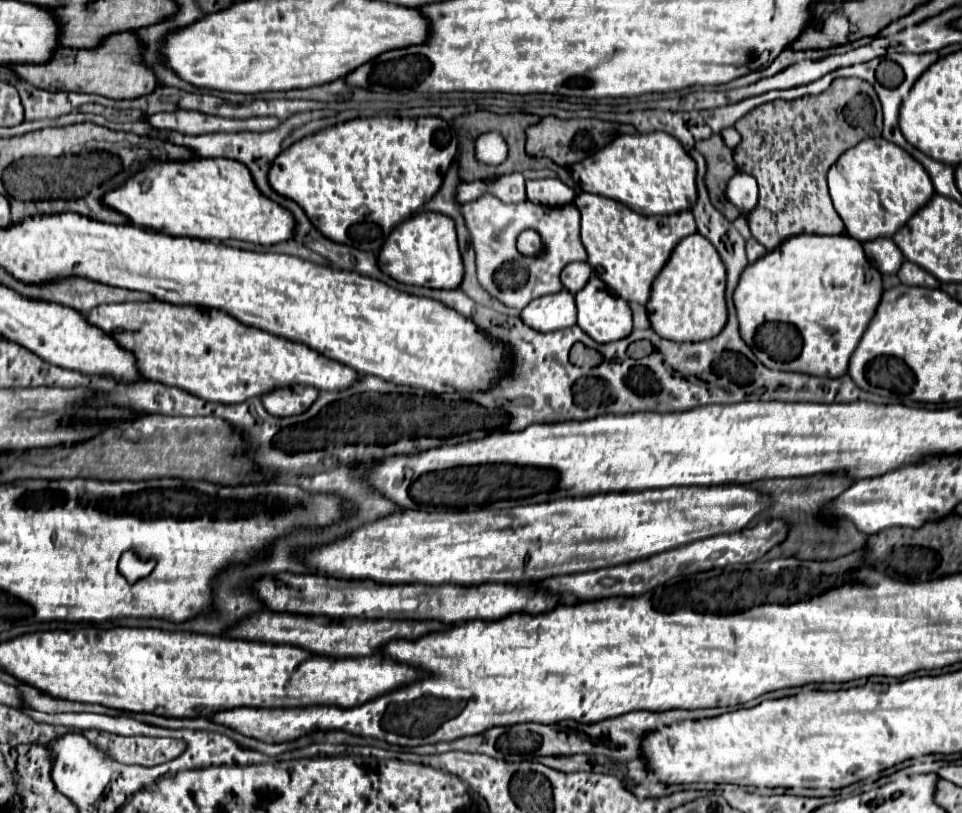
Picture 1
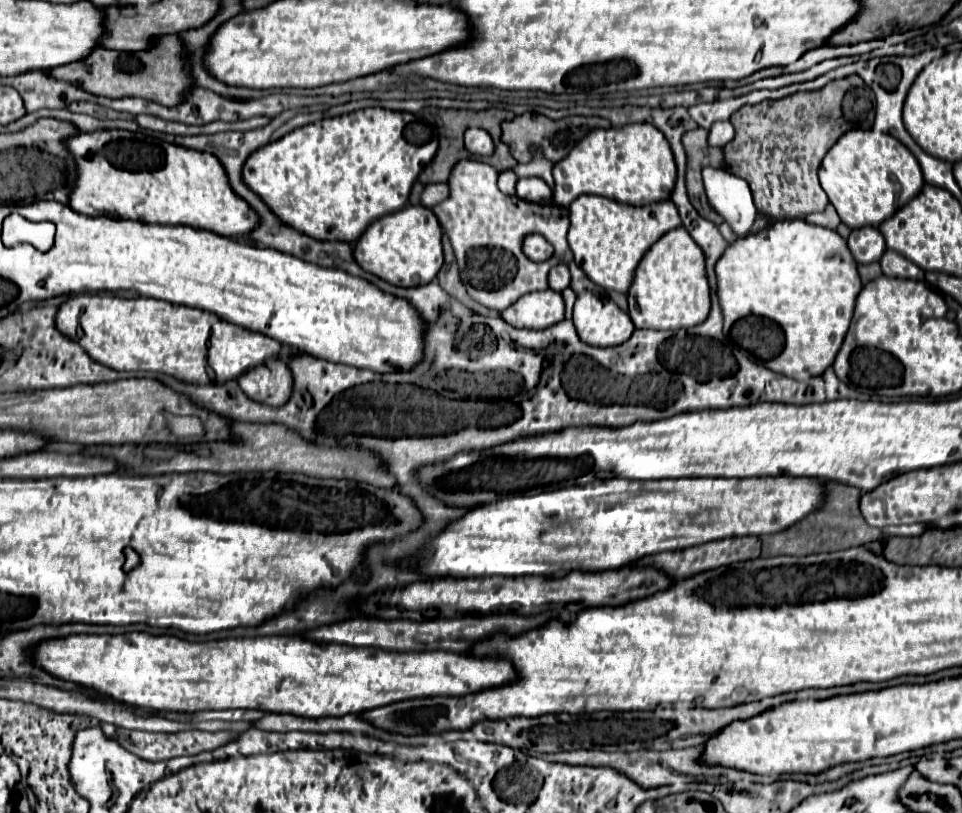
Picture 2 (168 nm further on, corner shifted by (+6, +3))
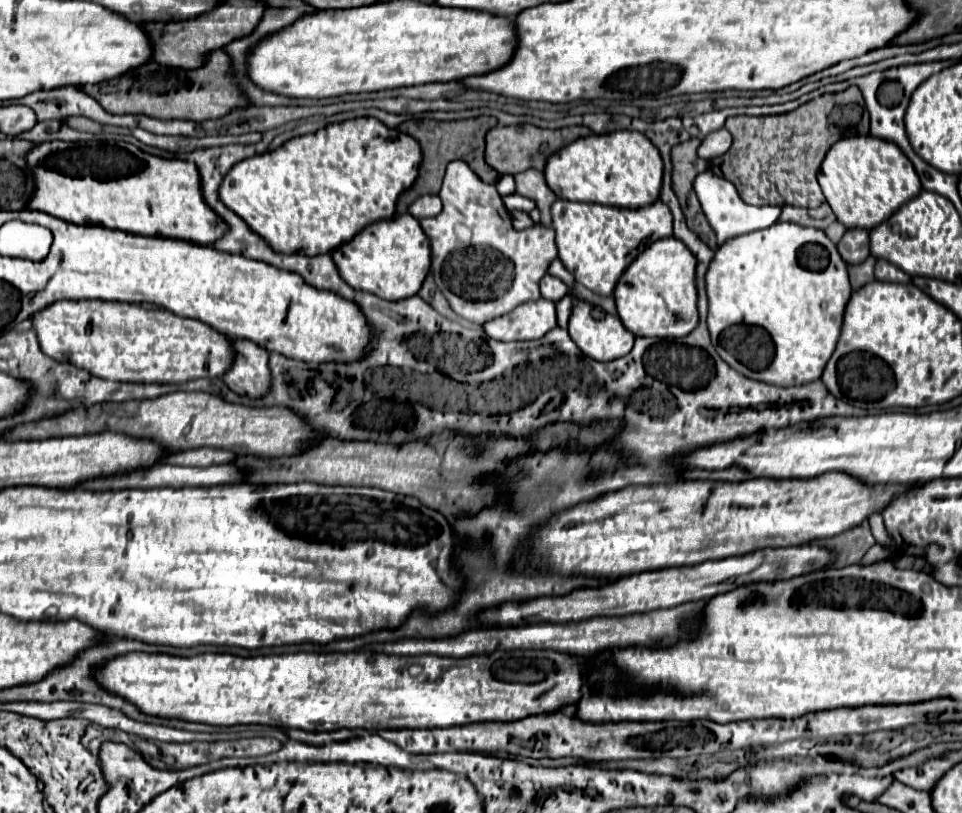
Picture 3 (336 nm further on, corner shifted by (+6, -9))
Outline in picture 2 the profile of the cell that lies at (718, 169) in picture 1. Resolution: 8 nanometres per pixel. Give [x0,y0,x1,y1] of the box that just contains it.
[682,127,722,225]

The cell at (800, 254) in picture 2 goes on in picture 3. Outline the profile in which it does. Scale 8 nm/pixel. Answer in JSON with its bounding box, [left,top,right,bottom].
[706,223,852,387]

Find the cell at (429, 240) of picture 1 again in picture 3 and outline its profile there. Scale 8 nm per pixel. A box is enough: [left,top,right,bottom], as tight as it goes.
[332,213,430,301]

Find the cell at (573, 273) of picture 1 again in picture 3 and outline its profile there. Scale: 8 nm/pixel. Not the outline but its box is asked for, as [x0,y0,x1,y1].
[540,275,568,303]

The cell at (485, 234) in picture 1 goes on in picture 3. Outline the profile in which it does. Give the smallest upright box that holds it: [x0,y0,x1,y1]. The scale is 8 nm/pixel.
[420,161,558,323]

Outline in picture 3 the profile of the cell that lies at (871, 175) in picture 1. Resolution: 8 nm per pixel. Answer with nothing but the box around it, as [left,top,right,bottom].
[818,135,922,231]

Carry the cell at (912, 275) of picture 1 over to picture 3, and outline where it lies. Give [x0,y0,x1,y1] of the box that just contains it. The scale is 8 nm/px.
[876,259,912,281]

